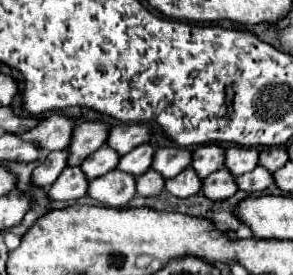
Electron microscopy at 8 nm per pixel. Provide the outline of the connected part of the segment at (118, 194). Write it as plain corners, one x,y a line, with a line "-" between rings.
111,170
89,182
87,196
113,208
123,208
135,196
135,178
131,174

